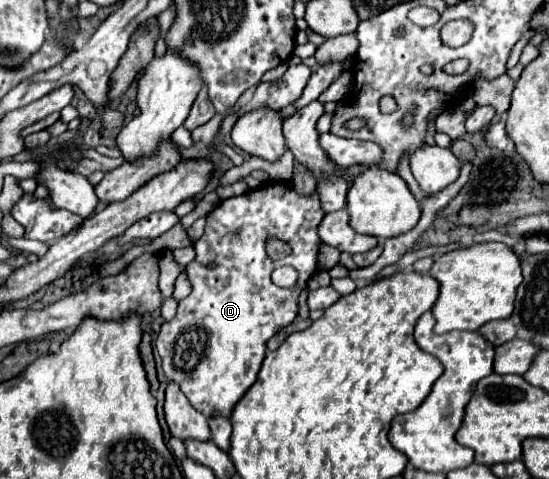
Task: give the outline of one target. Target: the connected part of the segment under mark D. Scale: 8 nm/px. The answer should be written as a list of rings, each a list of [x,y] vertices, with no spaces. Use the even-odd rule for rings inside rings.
[[[267,180],[265,184],[259,186],[259,190],[251,188],[243,196],[233,196],[219,202],[205,216],[207,220],[205,232],[193,246],[197,252],[197,258],[183,268],[183,272],[187,274],[187,280],[191,282],[191,294],[179,302],[175,318],[161,326],[161,332],[157,338],[157,350],[163,360],[165,376],[177,382],[183,394],[189,398],[189,402],[205,416],[211,416],[215,412],[223,416],[231,414],[231,408],[241,400],[241,396],[257,380],[261,362],[267,352],[267,340],[279,328],[295,320],[297,310],[299,310],[297,298],[301,290],[305,288],[307,280],[317,272],[317,256],[319,256],[319,244],[321,244],[317,226],[323,220],[323,216],[325,212],[321,210],[319,192],[315,190],[309,196],[299,194],[287,180]],[[267,238],[279,238],[287,242],[293,248],[293,252],[279,262],[273,262],[265,254]],[[207,262],[217,262],[217,266],[209,270],[205,266]],[[279,266],[293,266],[299,272],[299,282],[293,288],[279,288],[271,282],[271,272]]]

